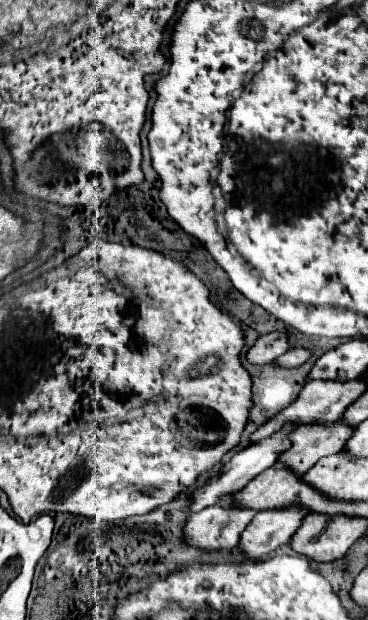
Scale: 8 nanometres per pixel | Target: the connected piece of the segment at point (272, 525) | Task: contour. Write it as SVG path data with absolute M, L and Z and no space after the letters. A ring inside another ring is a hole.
M303 508L259 512L255 520L251 520L251 524L243 530L237 548L247 558L261 560L265 554L271 554L273 550L277 550L279 546L291 540L305 514L307 510Z

